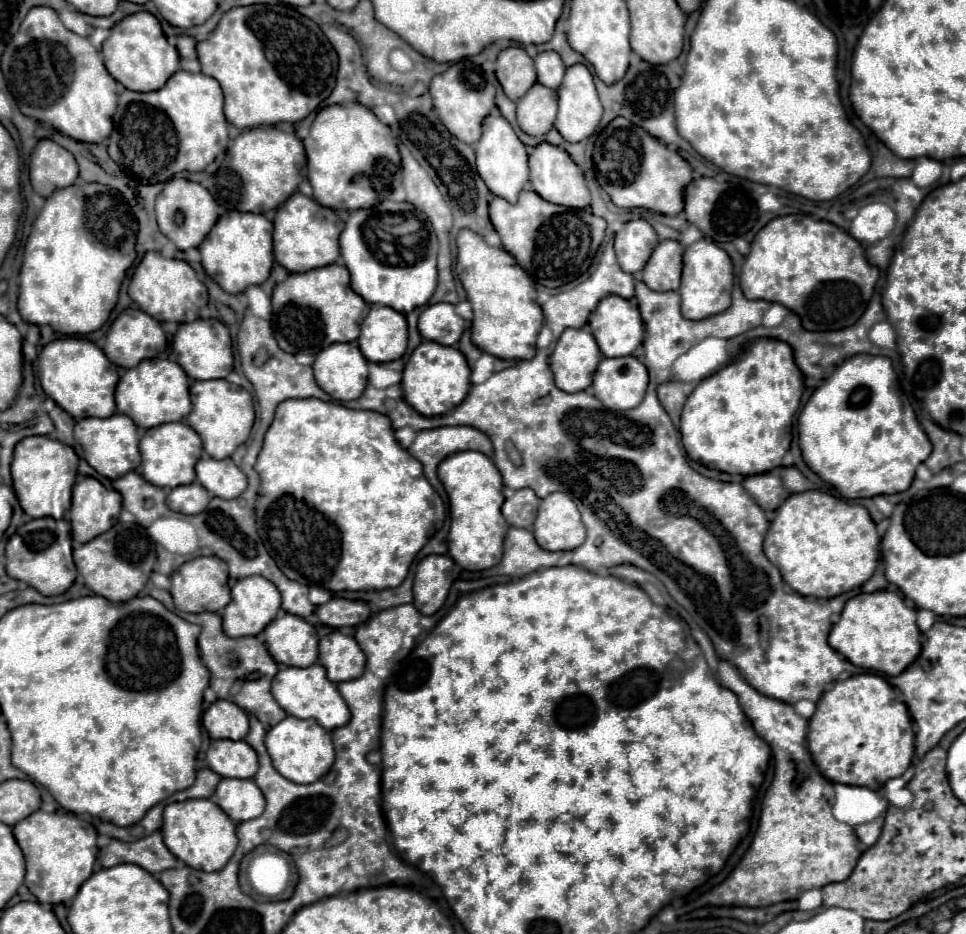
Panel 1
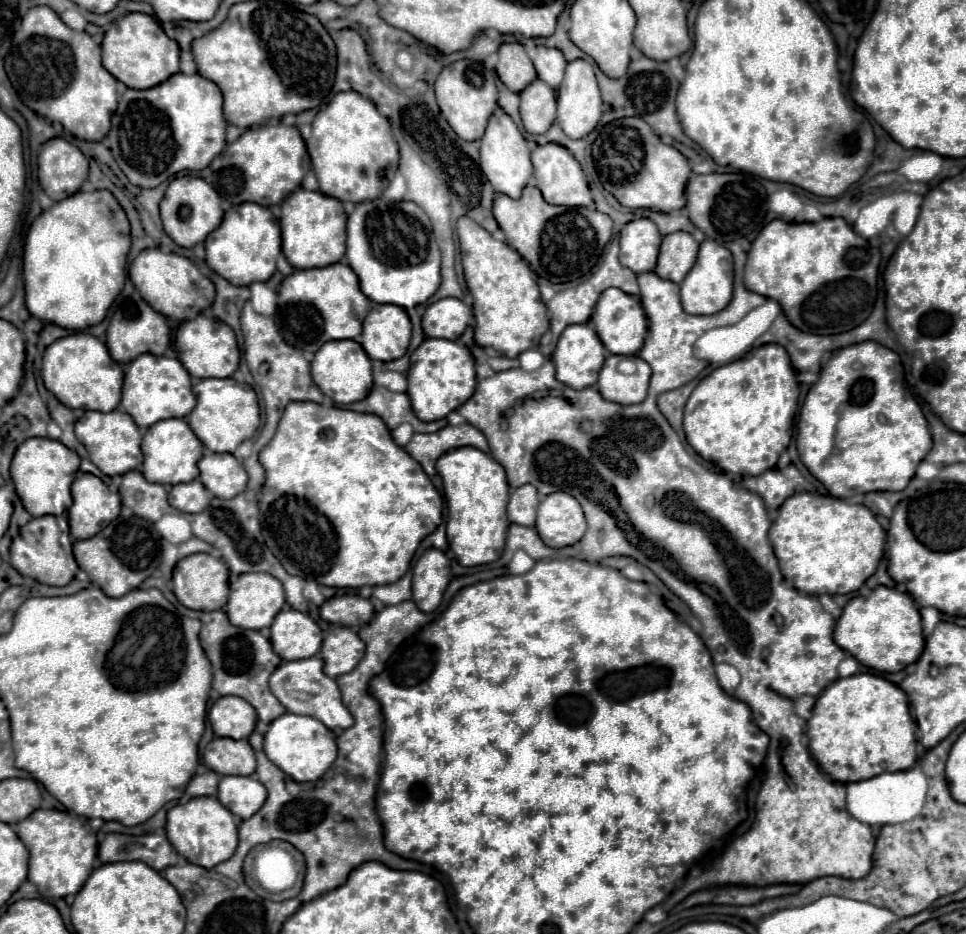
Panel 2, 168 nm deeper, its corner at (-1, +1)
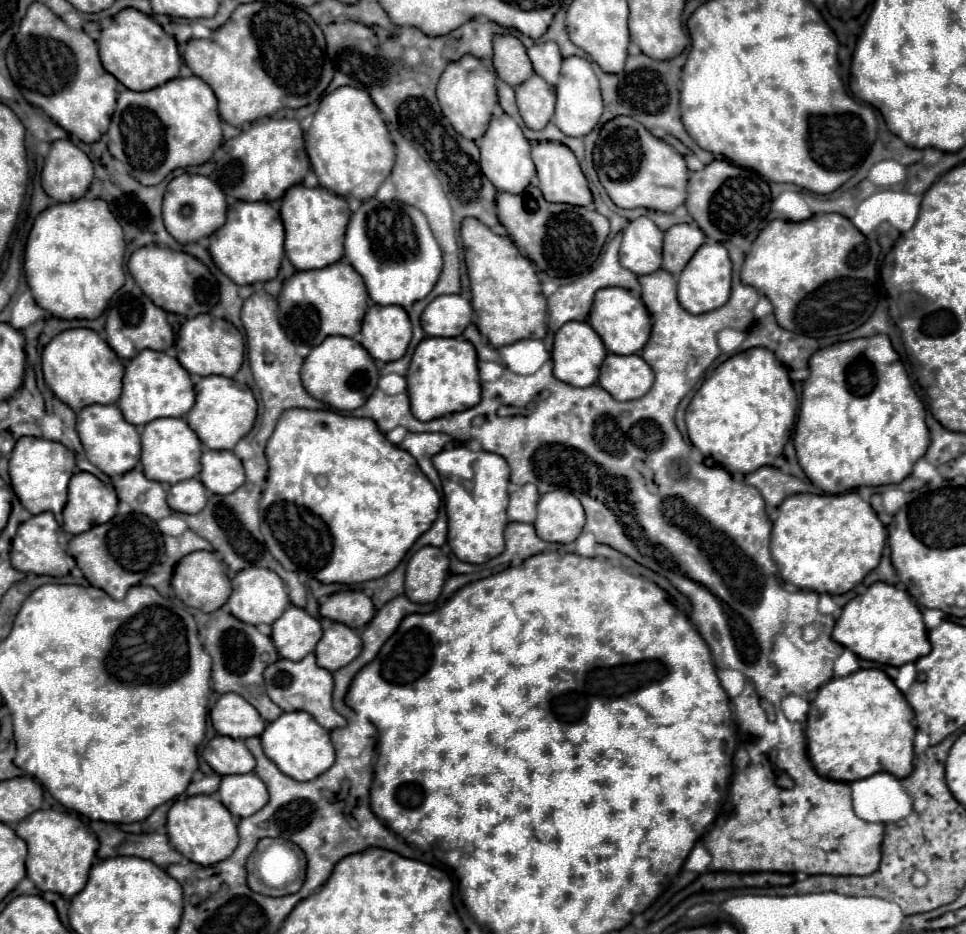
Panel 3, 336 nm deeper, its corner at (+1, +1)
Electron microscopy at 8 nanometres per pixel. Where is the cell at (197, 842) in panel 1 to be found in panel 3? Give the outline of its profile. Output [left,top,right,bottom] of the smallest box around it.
[166,795,238,867]

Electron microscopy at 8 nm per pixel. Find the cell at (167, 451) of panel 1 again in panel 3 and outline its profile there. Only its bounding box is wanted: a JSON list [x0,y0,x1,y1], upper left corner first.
[142,419,202,483]

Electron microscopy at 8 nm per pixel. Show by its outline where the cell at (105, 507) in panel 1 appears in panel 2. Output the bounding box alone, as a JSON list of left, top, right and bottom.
[68,473,120,539]

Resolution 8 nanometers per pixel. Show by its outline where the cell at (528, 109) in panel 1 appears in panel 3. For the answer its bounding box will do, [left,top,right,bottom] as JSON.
[516,75,554,129]

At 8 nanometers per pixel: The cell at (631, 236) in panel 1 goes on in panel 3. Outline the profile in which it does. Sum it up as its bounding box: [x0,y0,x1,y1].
[620,217,662,275]

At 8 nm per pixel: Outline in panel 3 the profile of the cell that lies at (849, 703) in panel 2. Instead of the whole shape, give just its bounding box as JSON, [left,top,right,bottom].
[808,669,914,781]

